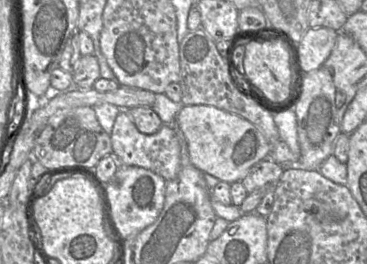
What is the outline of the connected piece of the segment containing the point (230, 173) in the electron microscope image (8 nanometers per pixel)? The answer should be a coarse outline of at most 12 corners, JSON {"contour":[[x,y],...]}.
{"contour":[[209,105],[175,124],[193,166],[241,182],[267,158],[259,128]]}

